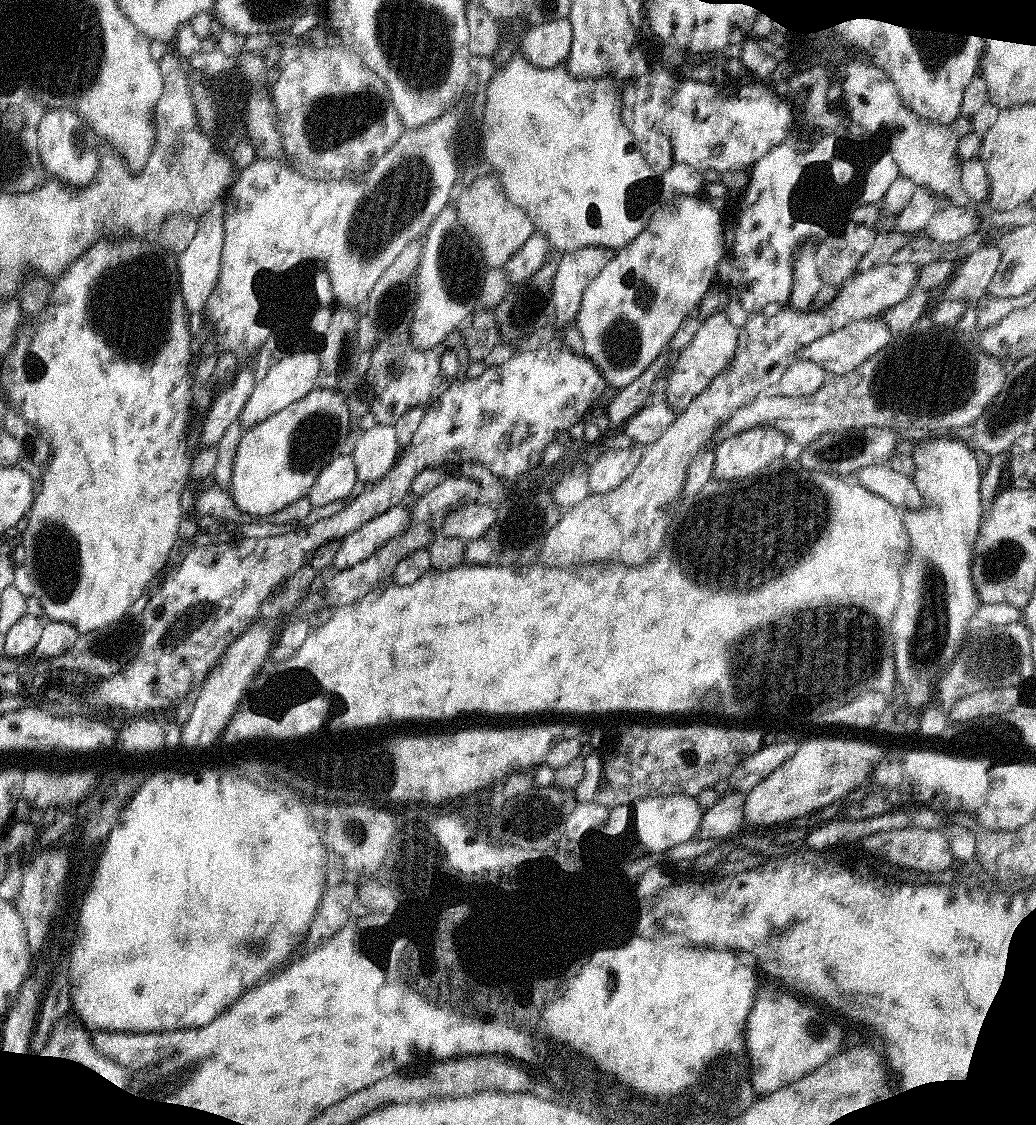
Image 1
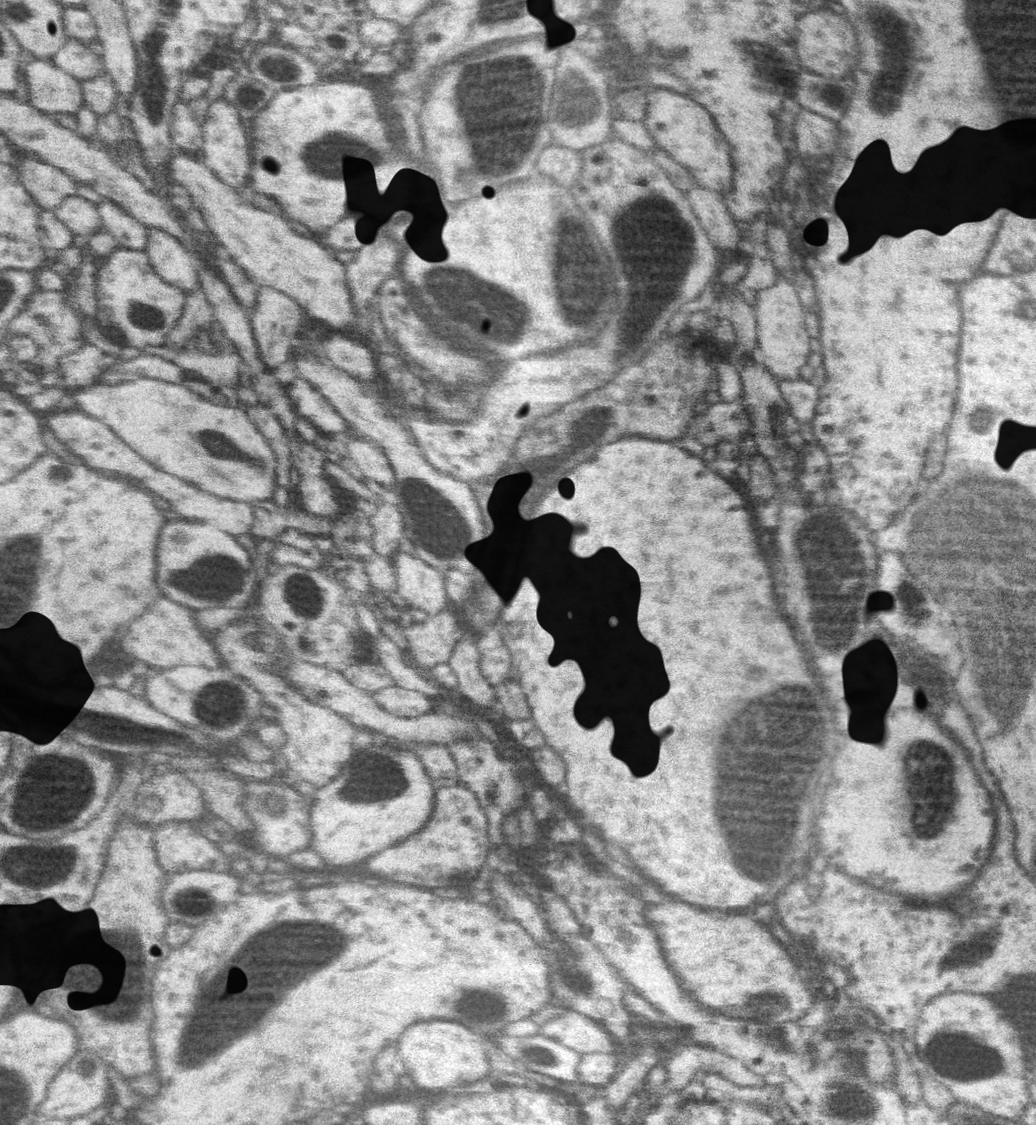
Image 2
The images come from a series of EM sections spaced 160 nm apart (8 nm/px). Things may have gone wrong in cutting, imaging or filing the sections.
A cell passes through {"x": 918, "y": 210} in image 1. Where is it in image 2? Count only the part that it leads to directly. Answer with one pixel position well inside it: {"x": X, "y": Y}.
{"x": 47, "y": 184}

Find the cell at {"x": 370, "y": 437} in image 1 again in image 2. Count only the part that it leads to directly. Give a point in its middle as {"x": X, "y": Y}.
{"x": 398, "y": 701}

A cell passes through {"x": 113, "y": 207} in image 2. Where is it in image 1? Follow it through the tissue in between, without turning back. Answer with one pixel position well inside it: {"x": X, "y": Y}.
{"x": 840, "y": 255}

